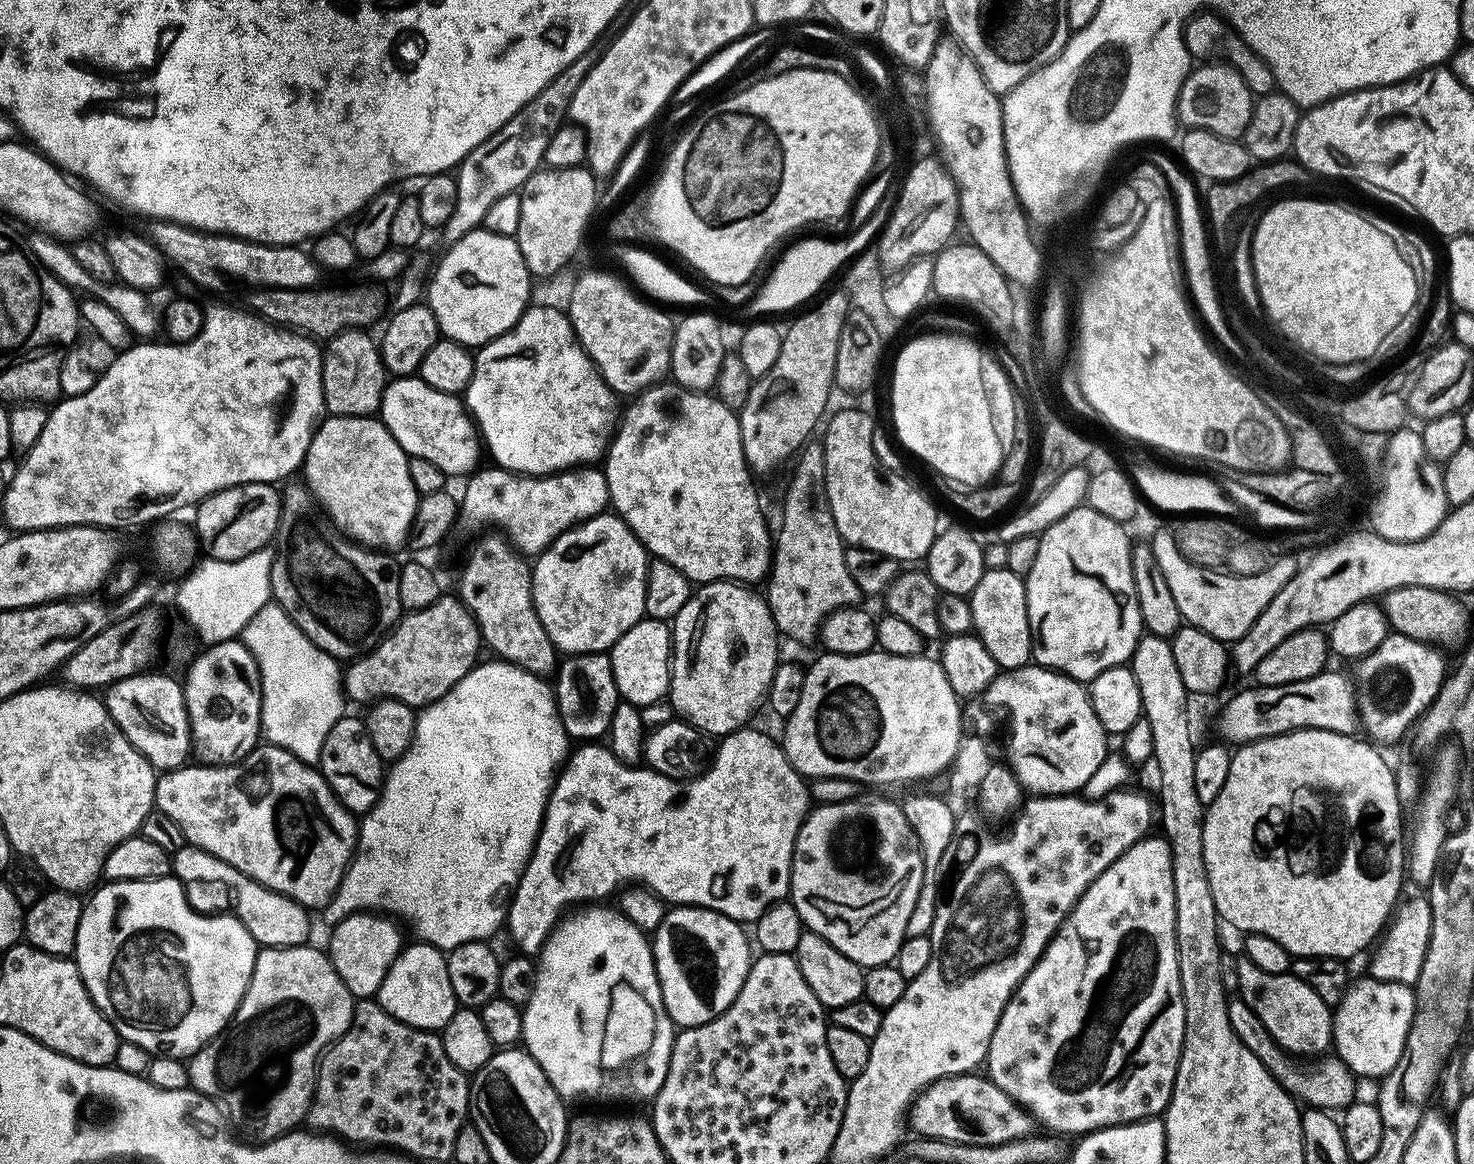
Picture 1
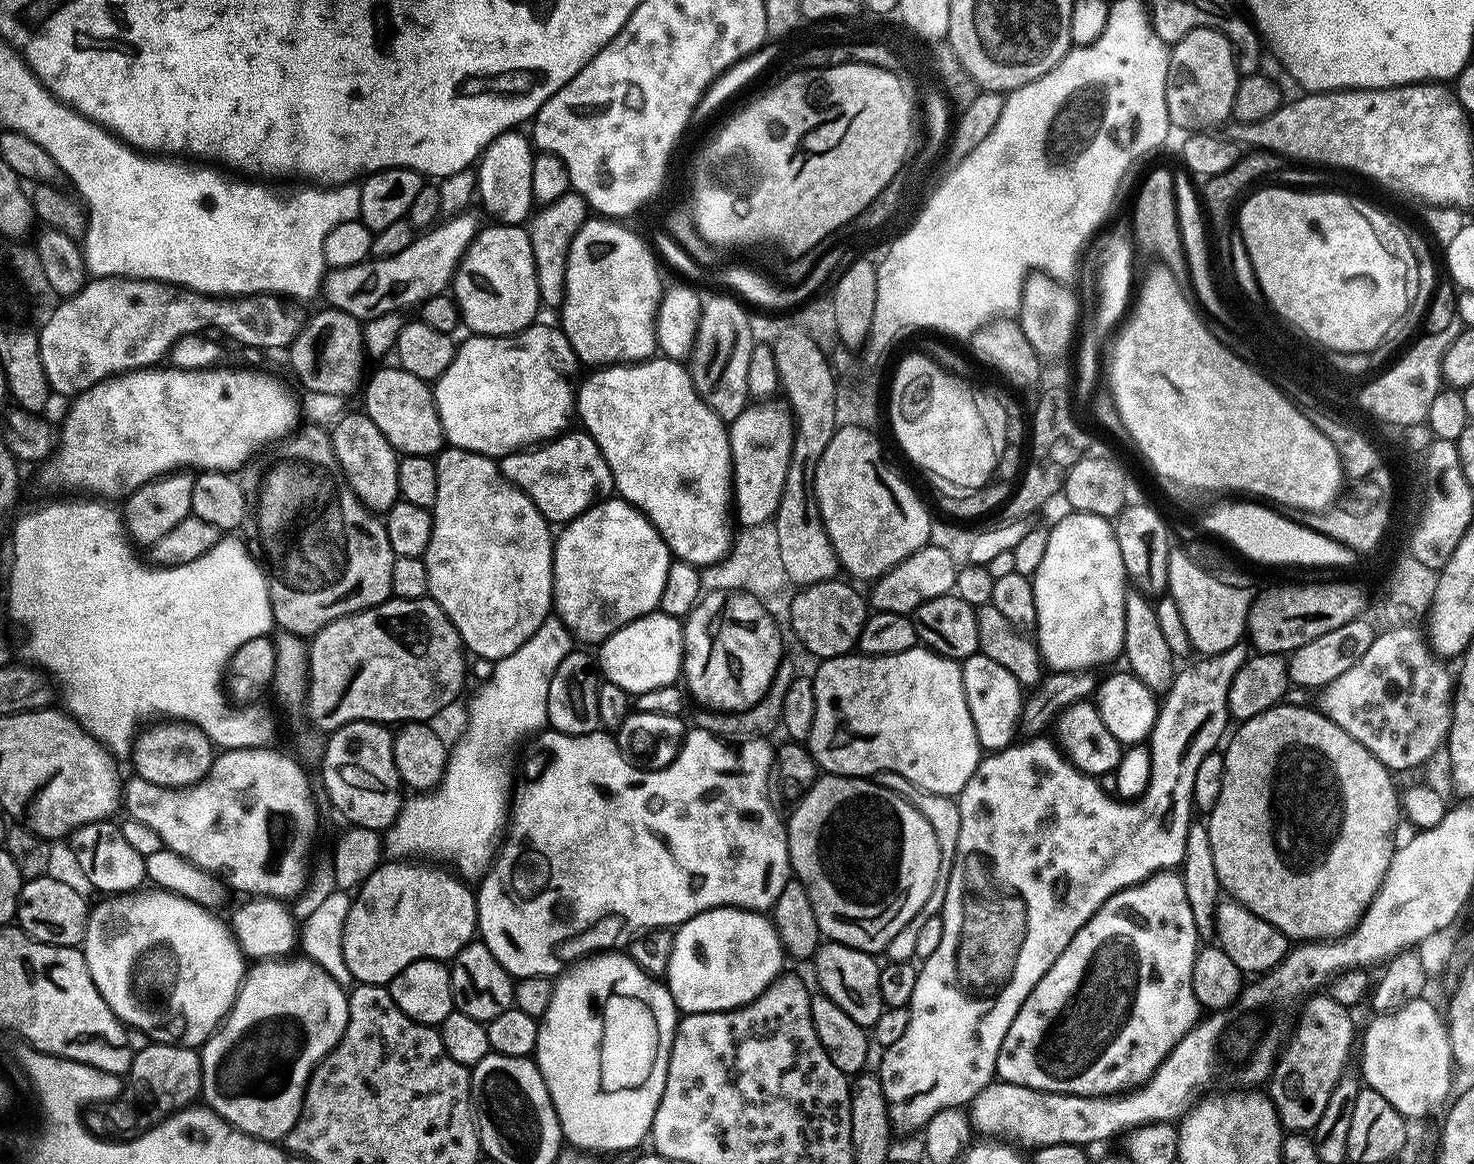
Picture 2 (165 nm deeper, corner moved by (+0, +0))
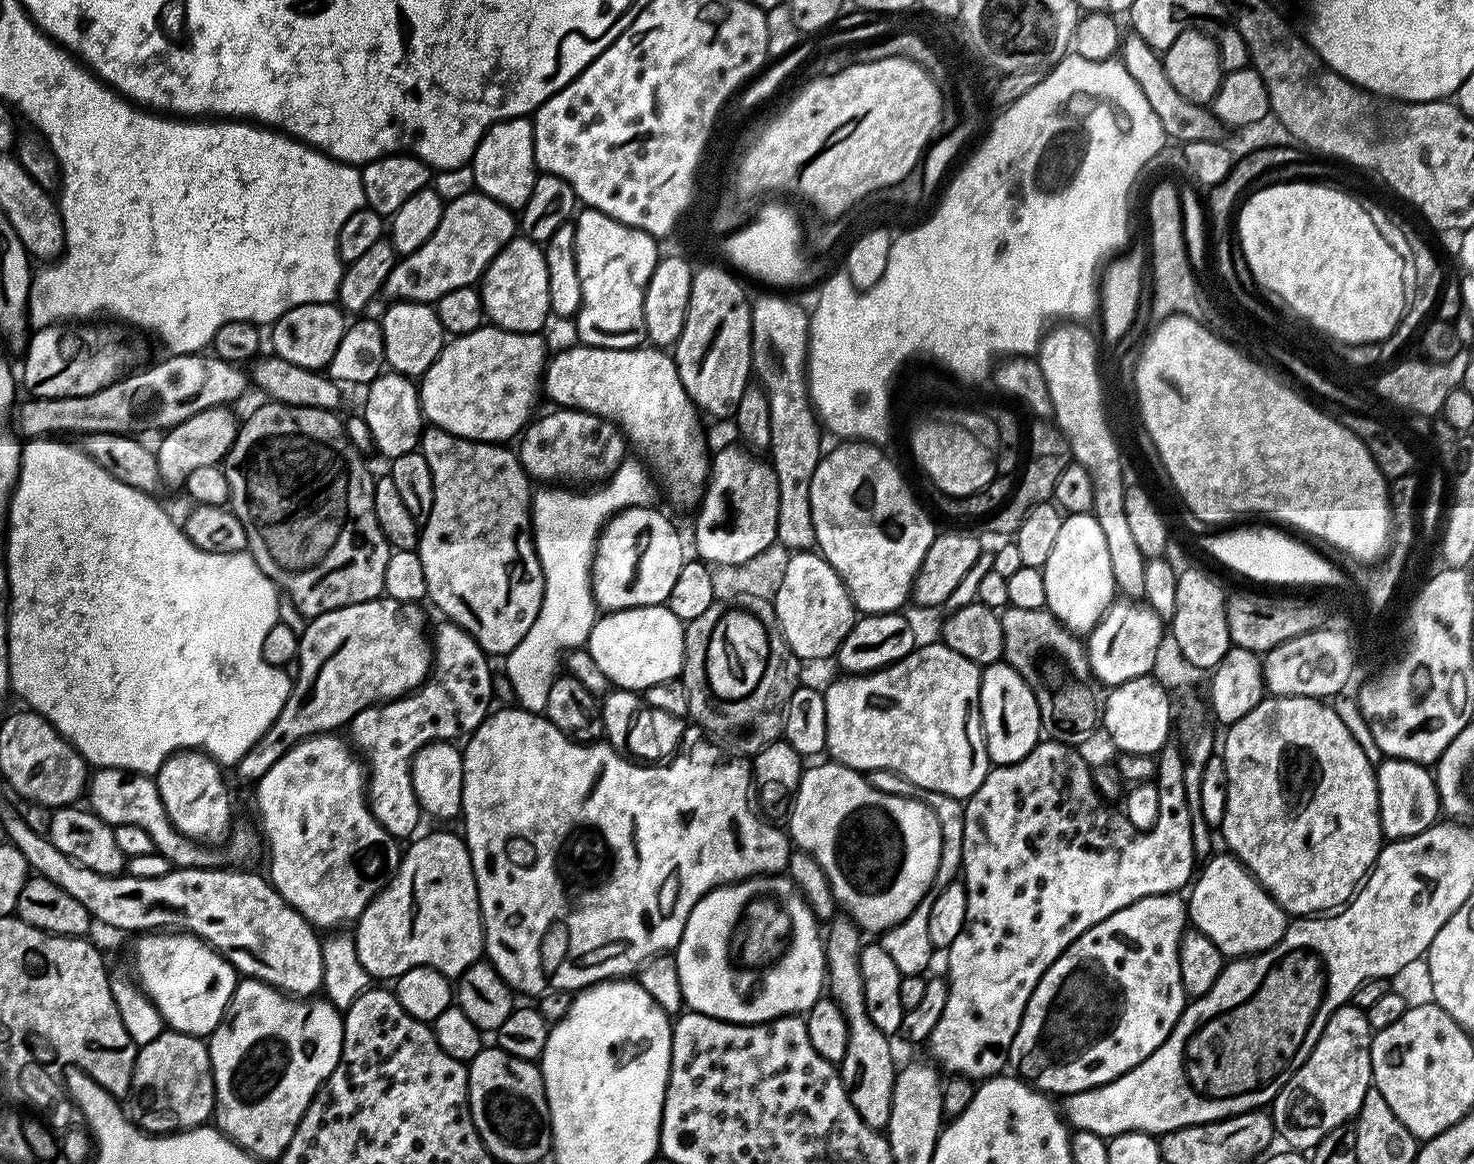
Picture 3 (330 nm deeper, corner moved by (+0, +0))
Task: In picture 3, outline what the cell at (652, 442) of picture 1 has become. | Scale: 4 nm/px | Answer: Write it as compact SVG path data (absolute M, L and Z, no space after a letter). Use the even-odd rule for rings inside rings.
M576 343L574 347L557 352L549 359L542 377L542 388L546 396L548 392L553 405L577 408L617 424L627 443L644 452L643 459L654 473L663 495L665 492L680 508L692 510L699 505L704 497L704 489L708 486L710 451L708 452L708 444L704 441L701 415L686 394L682 378L678 378L675 359L667 351L655 346L595 348L589 344Z

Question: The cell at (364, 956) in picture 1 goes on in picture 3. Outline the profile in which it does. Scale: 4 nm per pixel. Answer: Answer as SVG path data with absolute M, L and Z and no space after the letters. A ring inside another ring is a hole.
M432 832L415 840L409 848L403 849L395 872L373 896L366 910L362 910L354 925L357 960L370 977L380 982L395 981L411 968L433 968L446 977L459 978L471 964L481 959L485 951L478 886L465 837L452 832Z

